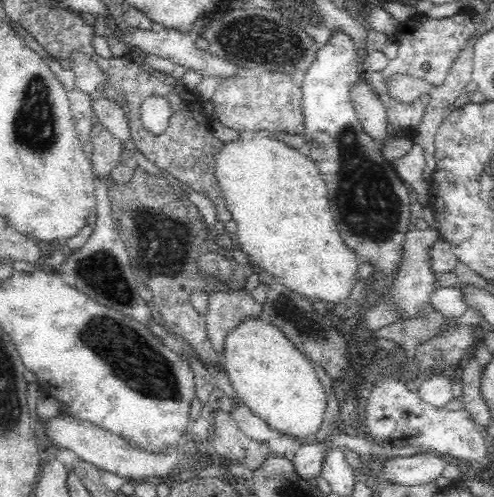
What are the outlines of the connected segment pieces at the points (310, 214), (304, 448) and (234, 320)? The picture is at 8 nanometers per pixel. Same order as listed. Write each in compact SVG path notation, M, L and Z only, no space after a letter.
M256 133L250 142L236 140L223 145L222 151L215 156L215 177L238 228L234 240L255 267L264 269L294 293L304 295L311 302L322 301L330 306L349 298L360 280L357 272L362 262L344 244L330 208L327 184L316 163L305 152L288 148L284 142Z
M320 440L318 442L301 445L293 456L295 472L299 477L313 480L321 474L327 452L334 447L331 440Z
M214 292L210 294L207 333L210 345L223 359L223 351L227 334L233 331L244 319L250 317L258 319L262 312L262 305L255 302L246 292Z

